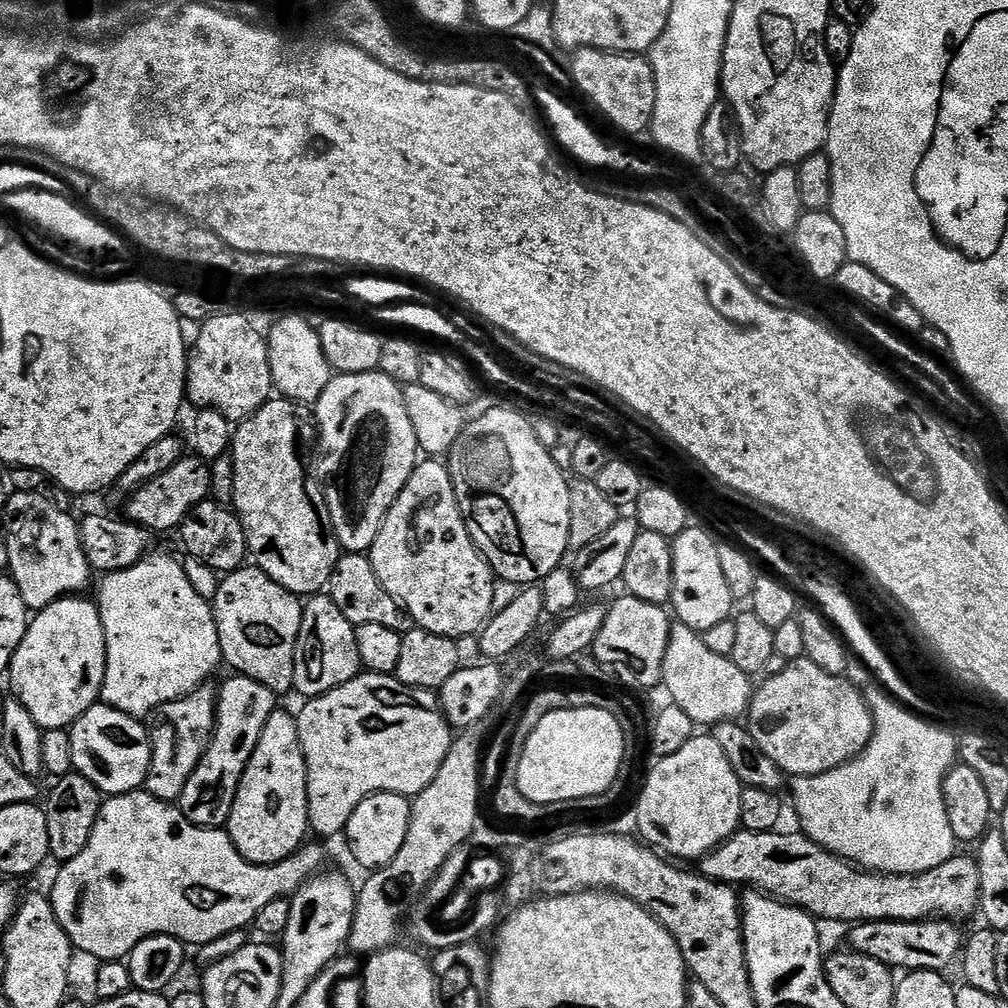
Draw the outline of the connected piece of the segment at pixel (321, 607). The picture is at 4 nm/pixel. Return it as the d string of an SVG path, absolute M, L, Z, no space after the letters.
M317 594L304 604L304 617L302 626L298 634L298 646L296 647L296 665L294 666L294 682L296 683L295 691L301 692L304 698L321 696L346 682L350 682L356 676L360 675L362 669L360 659L358 658L358 638L356 637L356 625L352 624L334 606L332 597L327 594Z

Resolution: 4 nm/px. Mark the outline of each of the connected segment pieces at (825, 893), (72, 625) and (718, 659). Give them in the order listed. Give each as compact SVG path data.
M738 830L733 836L721 844L719 848L715 848L709 856L705 856L699 861L699 875L704 876L708 880L718 880L722 884L731 884L733 886L741 886L740 884L748 884L753 889L759 890L769 896L775 896L777 900L782 900L786 904L792 904L795 908L801 908L813 918L824 920L841 920L844 926L855 926L865 920L903 920L905 922L919 922L921 920L950 920L953 922L961 922L967 918L971 912L975 913L980 906L980 887L982 886L982 878L980 877L980 867L976 865L975 859L971 855L963 856L957 854L951 860L942 862L942 866L934 866L934 870L926 870L919 876L889 876L882 872L869 872L861 870L857 865L844 860L841 856L835 856L832 852L828 852L822 846L818 846L818 842L814 842L810 837L796 832L784 832L785 830L777 830L775 832L745 832Z
M73 594L39 609L29 619L26 634L6 673L6 679L12 683L11 695L22 702L26 710L30 710L30 718L34 718L41 730L71 729L76 720L100 700L100 691L106 678L106 634L102 630L99 607L84 598L83 595Z
M679 622L673 623L668 636L666 658L662 666L662 688L669 692L671 703L677 704L697 726L715 726L727 720L739 721L752 701L753 681L731 658L713 654L701 633Z

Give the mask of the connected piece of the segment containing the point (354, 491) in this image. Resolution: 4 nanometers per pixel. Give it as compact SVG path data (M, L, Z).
M382 371L367 372L366 374L346 374L341 372L333 375L332 381L322 390L322 394L314 401L314 415L318 429L318 479L324 490L324 497L330 510L330 518L334 522L336 537L341 549L345 553L367 553L374 546L374 538L378 538L378 530L382 530L382 522L386 514L394 506L396 499L402 494L402 490L410 482L418 463L418 438L414 434L414 426L410 426L410 414L406 414L406 402L404 401L404 388L395 384L389 376Z

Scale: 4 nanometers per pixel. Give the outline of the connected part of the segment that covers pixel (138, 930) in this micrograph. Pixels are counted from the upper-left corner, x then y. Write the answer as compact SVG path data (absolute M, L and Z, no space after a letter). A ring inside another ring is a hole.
M146 790L127 792L121 796L108 796L100 805L100 813L94 822L90 842L86 842L86 850L82 850L82 854L78 854L78 858L65 860L59 865L60 873L57 874L56 881L52 884L52 892L50 891L52 909L62 930L66 930L73 949L77 953L85 952L86 955L93 956L96 962L123 961L132 955L134 946L138 946L138 942L151 936L173 936L181 940L185 946L209 944L214 938L222 938L231 932L247 929L255 921L258 913L270 902L281 898L291 898L296 895L296 891L303 884L309 883L319 873L316 871L324 864L323 850L316 844L310 844L301 847L300 851L294 853L289 860L283 860L277 864L252 864L246 858L242 858L242 854L238 854L234 842L229 838L224 828L199 828L197 824L192 824L181 814L175 803L154 798Z

